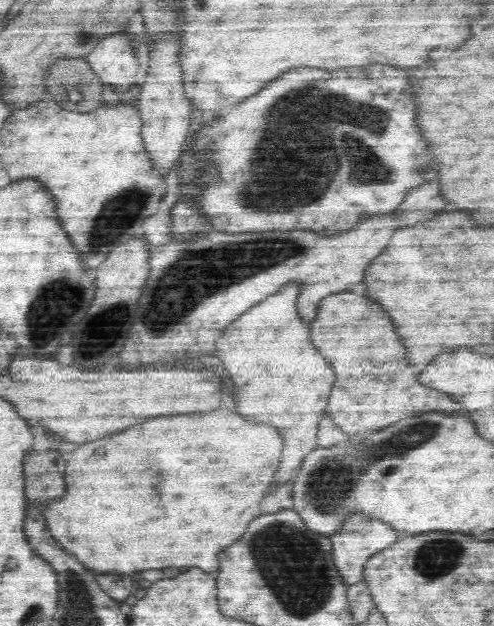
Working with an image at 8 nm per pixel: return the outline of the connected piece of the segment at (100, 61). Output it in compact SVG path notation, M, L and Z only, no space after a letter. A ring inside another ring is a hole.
M121 34L103 38L85 60L89 71L101 81L111 86L119 94L133 86L138 71L138 58L127 46L127 38Z

